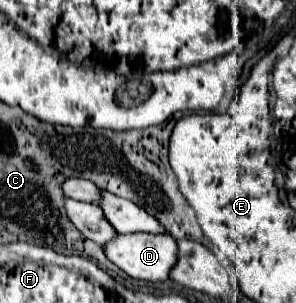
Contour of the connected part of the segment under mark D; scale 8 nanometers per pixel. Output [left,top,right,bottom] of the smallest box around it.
[105,234,177,282]

